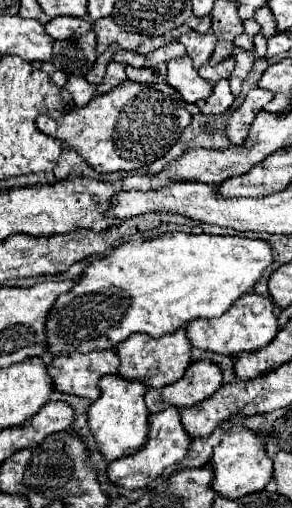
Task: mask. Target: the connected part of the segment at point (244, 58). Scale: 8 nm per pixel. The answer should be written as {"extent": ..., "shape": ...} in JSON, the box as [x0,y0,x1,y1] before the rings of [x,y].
{"extent":[229,47,255,97],"shape":[[[235,47],[233,57],[235,57],[237,65],[235,65],[235,71],[233,71],[233,75],[231,75],[229,81],[231,81],[231,89],[233,89],[235,97],[237,97],[239,91],[241,91],[241,83],[243,83],[245,75],[251,71],[251,67],[255,63],[255,53],[253,51],[245,51],[241,47]]]}

